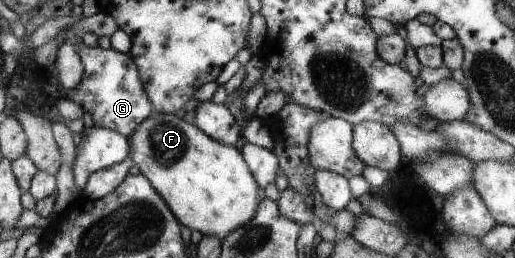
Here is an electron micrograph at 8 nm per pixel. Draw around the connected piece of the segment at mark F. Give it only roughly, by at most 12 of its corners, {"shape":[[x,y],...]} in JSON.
{"shape":[[153,112],[129,158],[189,229],[224,240],[264,197],[235,146]]}

